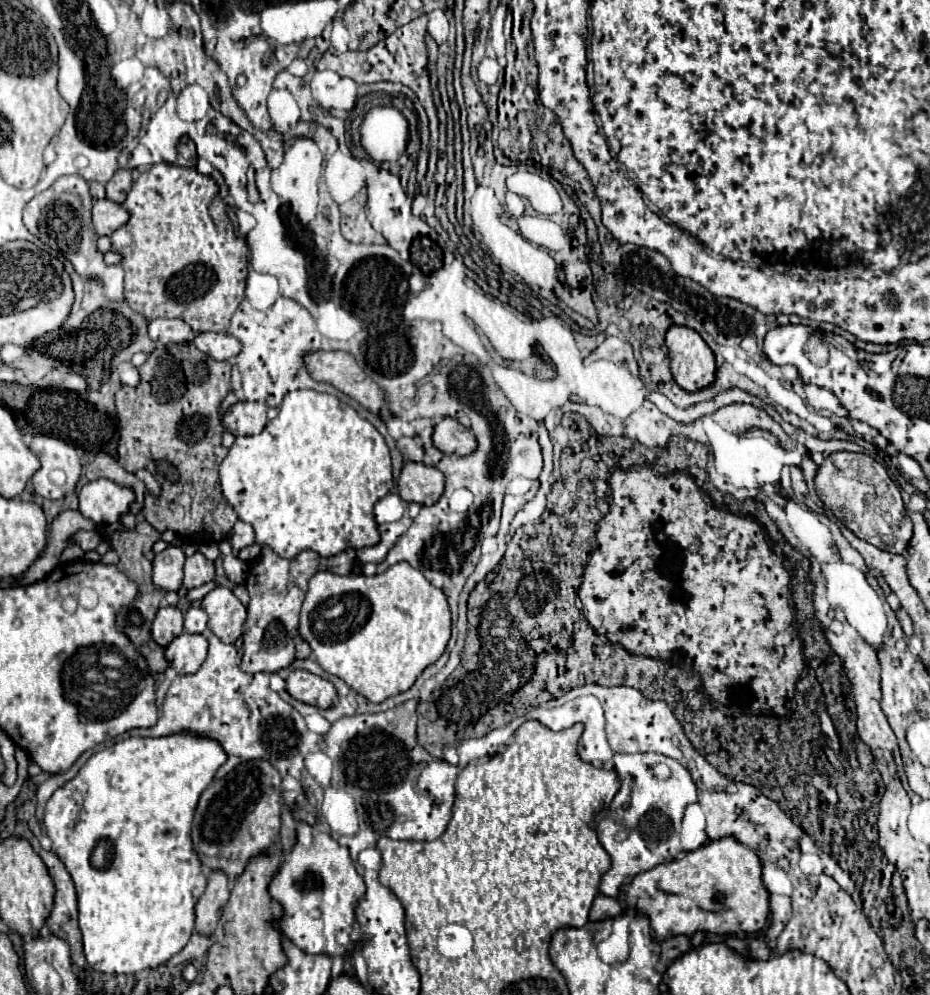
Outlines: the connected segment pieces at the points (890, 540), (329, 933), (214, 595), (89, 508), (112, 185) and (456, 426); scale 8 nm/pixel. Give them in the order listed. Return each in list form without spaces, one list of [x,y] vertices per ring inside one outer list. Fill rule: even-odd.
[[[834,452],[826,456],[822,466],[818,466],[814,486],[826,510],[830,510],[858,538],[886,552],[906,554],[906,544],[910,544],[912,536],[912,520],[904,508],[900,488],[874,458],[854,452]]]
[[[298,822],[298,842],[292,848],[292,852],[284,856],[282,868],[274,876],[268,890],[272,898],[278,900],[284,908],[284,918],[276,924],[276,928],[284,936],[288,936],[298,948],[302,948],[308,954],[328,954],[328,956],[336,956],[336,954],[342,956],[344,952],[352,950],[350,930],[354,924],[354,908],[358,900],[364,896],[366,886],[362,876],[354,868],[348,848],[340,846],[330,834],[318,832],[314,826],[306,822]]]
[[[216,586],[212,592],[204,596],[202,608],[208,614],[210,630],[222,642],[236,642],[242,636],[246,608],[240,604],[240,600],[232,594],[230,588]]]
[[[106,478],[84,484],[78,498],[80,512],[98,526],[118,522],[124,514],[130,512],[130,506],[136,502],[136,494],[132,488],[120,486]]]
[[[116,170],[116,174],[112,176],[112,180],[106,184],[106,196],[114,202],[124,202],[130,188],[132,188],[132,170]]]
[[[444,418],[434,426],[434,446],[440,452],[454,452],[460,456],[474,454],[478,448],[476,436],[472,430],[464,428],[458,420],[454,418]]]

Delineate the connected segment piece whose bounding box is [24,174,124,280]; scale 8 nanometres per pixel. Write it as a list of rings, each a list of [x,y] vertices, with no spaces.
[[[62,176],[48,190],[34,196],[24,208],[24,224],[40,242],[48,246],[58,246],[62,256],[74,266],[74,270],[84,280],[94,278],[122,278],[124,272],[120,266],[108,266],[104,262],[104,254],[98,250],[92,224],[92,196],[88,190],[88,182],[82,176]]]

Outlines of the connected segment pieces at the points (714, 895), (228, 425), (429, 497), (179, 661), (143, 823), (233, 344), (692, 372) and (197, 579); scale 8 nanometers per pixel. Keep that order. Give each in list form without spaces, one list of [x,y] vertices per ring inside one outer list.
[[[734,838],[712,840],[694,852],[686,852],[682,858],[654,866],[652,870],[640,872],[628,884],[622,886],[624,900],[628,906],[644,912],[650,918],[652,936],[662,942],[676,934],[692,936],[694,932],[714,932],[714,934],[738,934],[738,932],[758,932],[768,920],[768,890],[762,884],[760,860],[758,856],[736,842]]]
[[[236,402],[224,416],[224,428],[230,430],[234,436],[258,434],[268,422],[266,410],[268,406],[262,402]]]
[[[406,462],[398,478],[398,492],[406,502],[432,506],[444,492],[444,474],[424,464]]]
[[[180,634],[166,646],[166,658],[178,672],[196,672],[206,660],[208,640],[202,634]]]
[[[172,734],[164,738],[128,738],[124,742],[108,746],[100,750],[98,754],[94,754],[70,782],[66,782],[62,788],[58,788],[50,796],[46,810],[44,810],[44,826],[46,826],[46,834],[52,840],[54,854],[64,862],[66,870],[70,872],[76,884],[78,910],[80,910],[80,932],[84,938],[84,954],[92,970],[106,972],[106,974],[136,974],[146,968],[156,968],[158,964],[170,960],[174,954],[178,954],[188,944],[192,930],[194,930],[194,906],[206,888],[206,876],[202,872],[200,858],[194,852],[194,846],[190,840],[190,826],[192,826],[192,818],[194,818],[194,810],[196,810],[200,794],[206,790],[216,770],[224,762],[226,762],[226,752],[222,750],[218,742],[208,740],[208,738],[196,738],[190,734]]]
[[[202,332],[198,338],[194,338],[194,344],[214,360],[230,360],[242,350],[240,340],[224,332]]]
[[[672,324],[666,332],[666,346],[674,380],[688,392],[714,382],[714,354],[698,332]]]
[[[200,552],[186,558],[186,566],[184,566],[184,586],[186,588],[196,588],[210,580],[214,580],[214,562],[212,560],[204,558]]]

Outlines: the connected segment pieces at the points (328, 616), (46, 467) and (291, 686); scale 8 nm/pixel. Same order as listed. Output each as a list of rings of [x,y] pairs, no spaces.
[[[398,562],[386,572],[370,578],[364,574],[338,576],[322,570],[316,572],[308,584],[298,632],[310,644],[324,672],[338,676],[368,700],[382,702],[406,692],[420,672],[440,658],[450,640],[450,608],[444,592],[432,586],[422,572],[406,562]]]
[[[34,436],[30,450],[42,464],[32,478],[34,492],[48,500],[60,500],[72,494],[82,472],[82,462],[74,446],[52,436]]]
[[[292,670],[286,678],[286,690],[298,702],[316,706],[316,708],[330,708],[332,700],[336,698],[336,688],[332,682],[306,672],[306,670]]]

